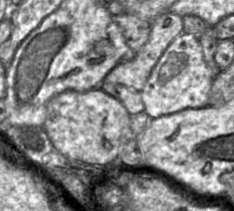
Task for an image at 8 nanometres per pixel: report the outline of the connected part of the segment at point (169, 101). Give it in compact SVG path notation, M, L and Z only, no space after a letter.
M182 33L161 55L140 91L144 111L151 119L155 119L187 108L204 108L208 106L214 77L204 60L199 40L193 35Z

